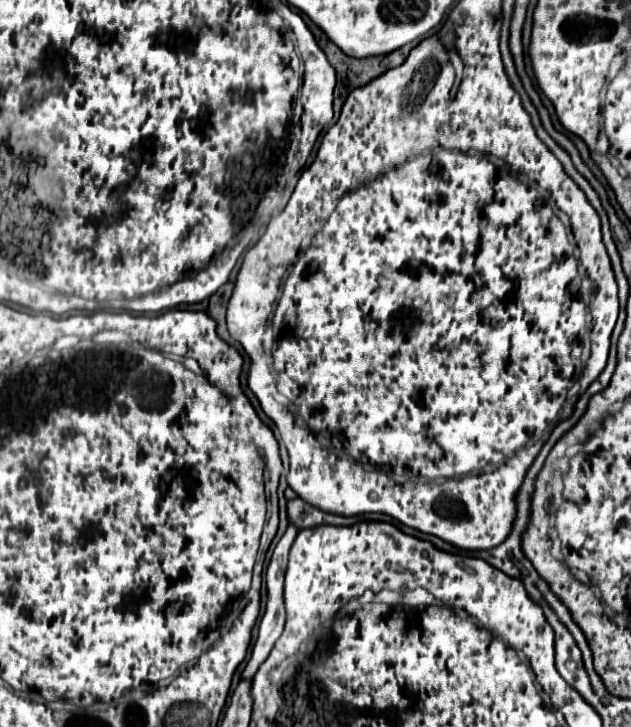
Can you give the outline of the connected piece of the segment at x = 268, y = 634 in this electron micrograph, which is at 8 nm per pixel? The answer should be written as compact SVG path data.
M267 586L267 608L259 622L259 634L257 634L257 642L253 646L253 654L241 674L243 680L251 680L255 676L255 672L259 670L259 666L265 662L273 644L277 642L277 638L283 632L283 624L285 624L283 586Z

